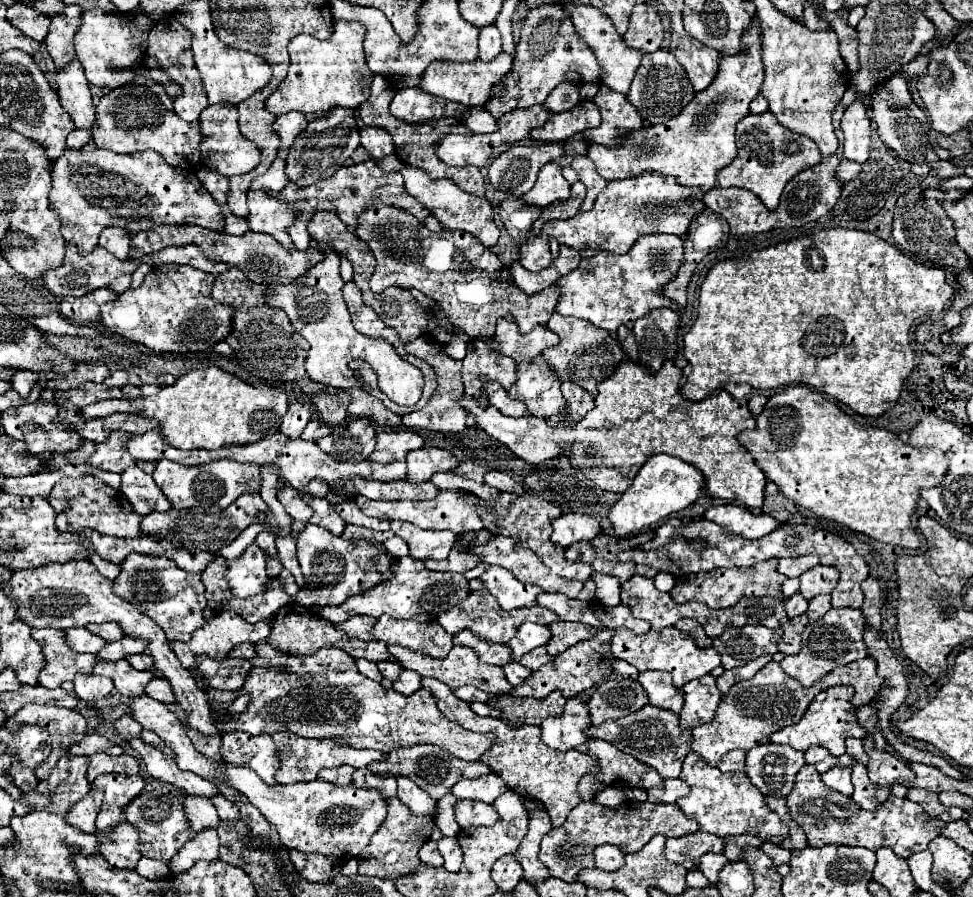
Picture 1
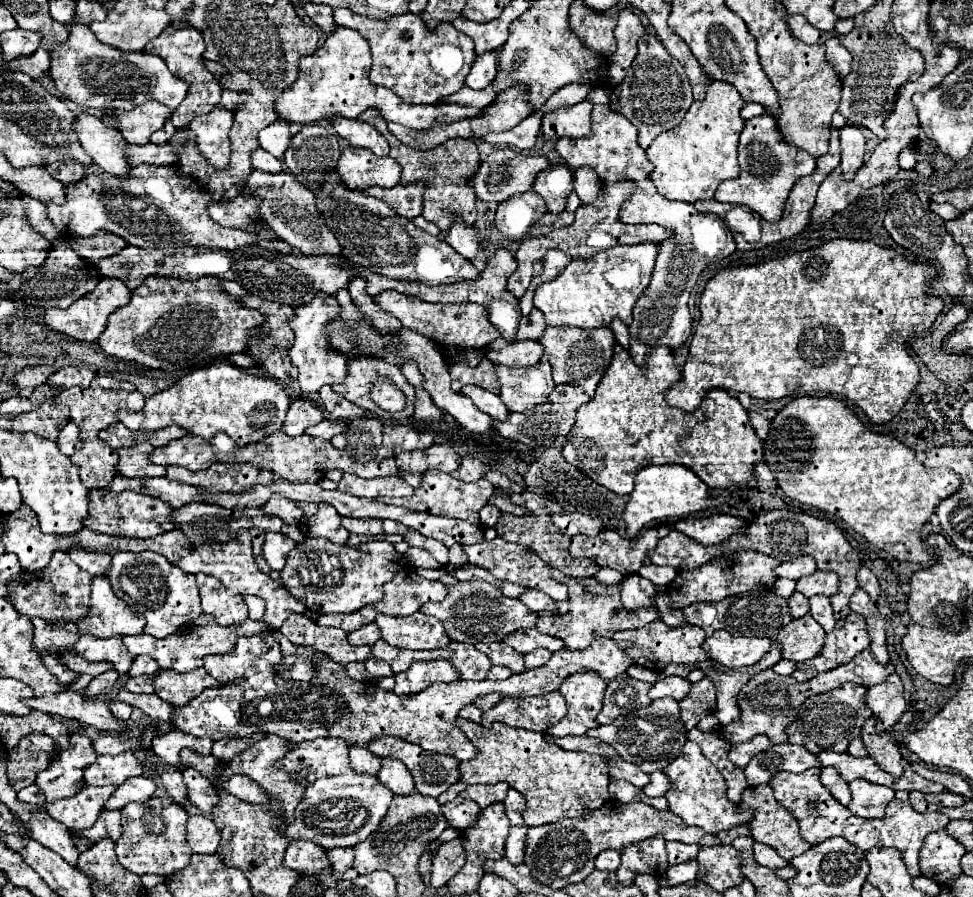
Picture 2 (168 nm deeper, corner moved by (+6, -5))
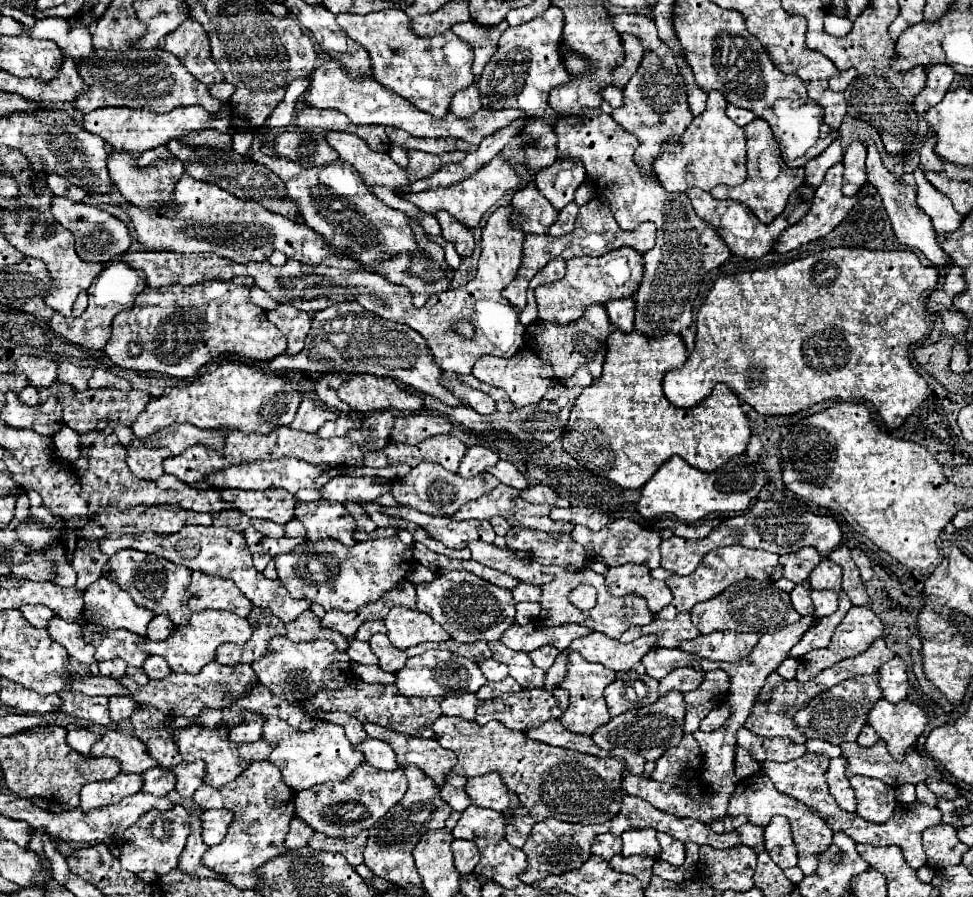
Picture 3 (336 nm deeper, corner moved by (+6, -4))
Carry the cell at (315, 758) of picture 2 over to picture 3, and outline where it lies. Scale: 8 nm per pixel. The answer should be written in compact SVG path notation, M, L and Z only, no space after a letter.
M267 717L263 727L263 739L269 739L275 743L275 749L271 751L269 761L281 769L283 781L295 791L309 789L315 783L331 781L331 779L347 779L361 763L361 753L355 751L355 747L349 743L341 727L327 723L327 721L315 721L309 731L301 731L291 727L279 717Z

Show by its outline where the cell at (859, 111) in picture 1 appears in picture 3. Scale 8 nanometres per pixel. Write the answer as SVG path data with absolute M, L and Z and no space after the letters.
M853 141L845 151L845 157L843 157L843 167L845 167L843 195L845 197L855 197L867 185L865 157L867 157L867 149L859 141Z

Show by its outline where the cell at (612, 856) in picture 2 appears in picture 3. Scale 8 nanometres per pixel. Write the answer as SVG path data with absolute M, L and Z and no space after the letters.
M611 833L597 835L595 841L593 841L593 847L591 847L591 853L609 861L613 855L621 853L621 837L611 835Z

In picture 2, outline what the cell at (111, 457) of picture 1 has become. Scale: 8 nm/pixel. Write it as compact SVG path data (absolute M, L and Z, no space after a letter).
M141 442L129 448L119 448L119 464L115 470L129 478L141 478L141 476L165 476L165 466L157 466L149 460L149 452L153 446Z

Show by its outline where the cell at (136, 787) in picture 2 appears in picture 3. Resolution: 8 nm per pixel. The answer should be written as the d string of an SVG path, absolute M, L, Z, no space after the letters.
M153 767L153 769L149 769L149 771L143 773L143 779L145 779L143 793L165 797L169 791L175 789L175 775L169 769Z

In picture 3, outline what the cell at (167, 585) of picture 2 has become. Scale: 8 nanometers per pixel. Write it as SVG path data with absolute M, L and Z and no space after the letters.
M121 549L103 565L103 575L107 575L121 589L131 593L135 603L151 609L155 615L167 615L175 625L187 623L187 619L191 617L191 611L187 607L187 587L191 583L191 571L183 565L175 565L167 559L147 555L135 549Z

